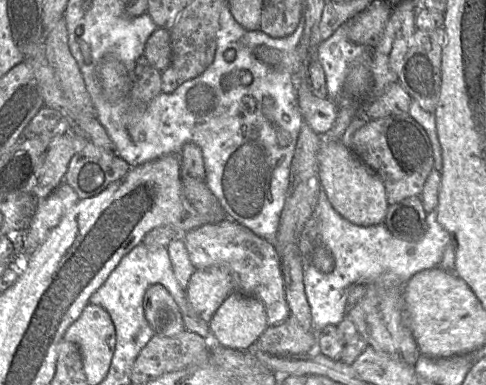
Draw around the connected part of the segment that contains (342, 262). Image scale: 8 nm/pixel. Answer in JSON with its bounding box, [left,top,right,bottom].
[304,188,452,332]

